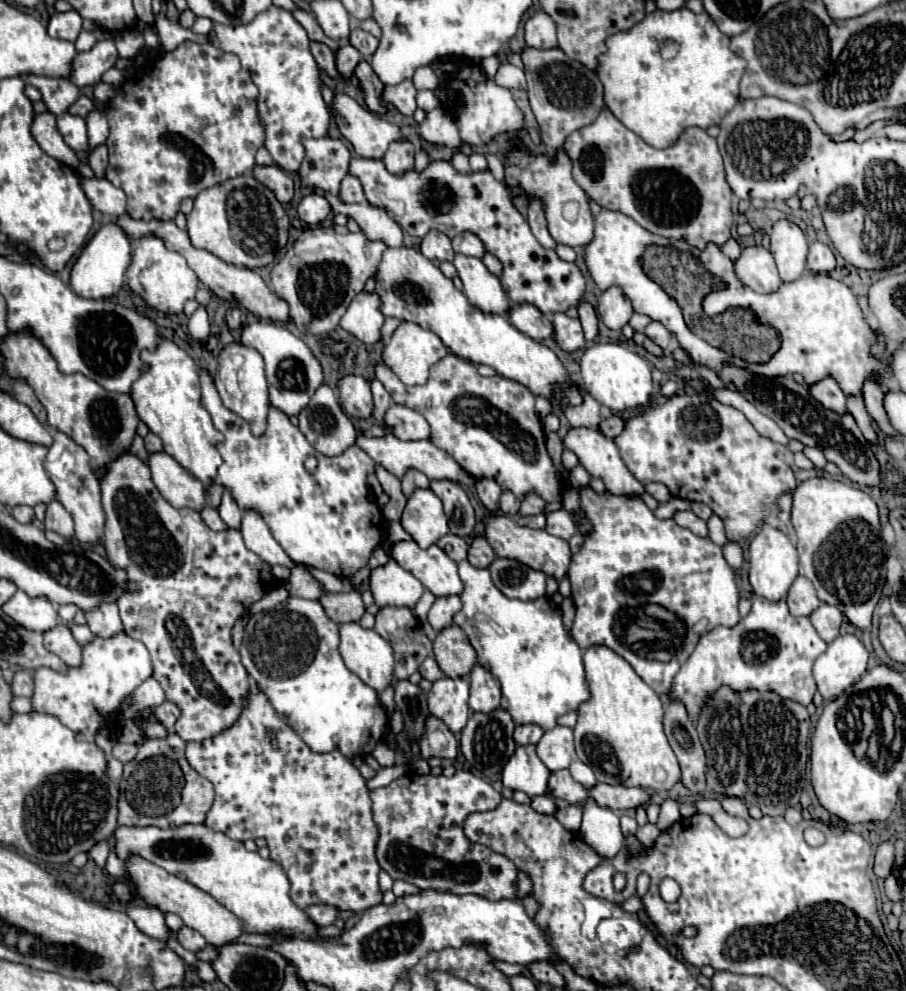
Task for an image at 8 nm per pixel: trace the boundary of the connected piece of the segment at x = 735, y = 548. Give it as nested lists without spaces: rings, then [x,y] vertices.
[[[730,541],[730,543],[724,547],[724,557],[726,557],[728,565],[730,565],[734,571],[738,571],[738,569],[742,567],[742,563],[744,563],[742,549],[740,549],[740,545],[734,543],[734,541]]]

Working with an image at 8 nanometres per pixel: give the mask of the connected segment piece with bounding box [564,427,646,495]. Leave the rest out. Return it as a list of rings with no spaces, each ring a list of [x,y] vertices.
[[[578,427],[578,429],[570,429],[566,439],[564,439],[564,447],[573,451],[578,455],[580,463],[586,467],[586,471],[594,477],[600,477],[606,485],[606,489],[610,493],[622,495],[622,493],[646,493],[644,483],[640,483],[624,465],[620,451],[616,447],[614,441],[606,439],[602,433],[598,433],[596,429],[588,429],[588,427]]]

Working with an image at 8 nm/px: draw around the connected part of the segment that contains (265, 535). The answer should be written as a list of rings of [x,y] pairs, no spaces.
[[[244,509],[242,527],[240,533],[244,537],[244,543],[250,551],[254,551],[264,563],[268,565],[284,565],[292,567],[292,559],[284,553],[284,549],[278,545],[278,541],[270,535],[264,519],[254,509]]]

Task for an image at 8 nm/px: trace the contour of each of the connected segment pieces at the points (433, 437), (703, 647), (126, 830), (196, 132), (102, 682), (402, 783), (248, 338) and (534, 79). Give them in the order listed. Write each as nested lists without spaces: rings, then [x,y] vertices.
[[[448,353],[438,363],[434,363],[434,367],[430,367],[430,377],[424,385],[404,385],[386,365],[376,367],[376,377],[392,395],[394,403],[406,405],[426,417],[430,425],[430,443],[448,451],[474,479],[494,479],[502,491],[512,491],[516,497],[534,491],[548,503],[560,499],[562,487],[556,481],[556,469],[546,453],[546,437],[542,421],[534,409],[534,395],[526,391],[522,383],[514,383],[502,375],[482,377],[472,361],[462,359],[454,353]]]
[[[754,595],[750,613],[742,617],[738,625],[716,627],[702,635],[698,647],[674,677],[668,701],[678,699],[686,707],[692,723],[698,721],[702,703],[706,703],[706,699],[724,685],[738,693],[746,689],[774,691],[784,699],[808,705],[816,693],[812,665],[826,647],[828,643],[814,631],[810,619],[792,617],[784,599],[774,603]]]
[[[182,825],[172,829],[118,827],[114,837],[118,859],[126,861],[132,855],[138,855],[154,865],[160,865],[168,873],[196,885],[228,911],[232,911],[236,917],[240,917],[246,933],[280,931],[288,937],[318,939],[318,925],[314,925],[304,915],[304,909],[294,905],[288,897],[290,883],[284,871],[274,861],[246,851],[242,841],[234,841],[206,825]]]
[[[184,41],[174,51],[160,53],[152,63],[124,81],[104,107],[110,123],[110,135],[106,139],[110,163],[104,177],[126,193],[126,213],[142,221],[170,221],[178,213],[184,197],[196,197],[202,189],[250,173],[254,169],[254,155],[264,147],[266,139],[266,127],[258,119],[256,97],[258,89],[250,73],[238,63],[238,57],[212,43],[198,45]]]
[[[120,633],[112,639],[96,637],[82,649],[82,667],[68,669],[66,675],[60,675],[48,667],[36,669],[32,673],[34,677],[32,707],[38,713],[58,717],[62,725],[66,725],[72,731],[78,731],[80,739],[94,741],[100,727],[104,725],[114,727],[114,723],[110,721],[116,719],[118,705],[150,675],[152,675],[152,661],[148,649],[140,641],[128,637],[126,633]]]
[[[456,771],[452,777],[432,777],[408,773],[394,783],[372,791],[372,811],[374,821],[378,825],[380,837],[376,843],[376,857],[380,867],[392,877],[408,881],[420,889],[434,891],[450,891],[454,895],[482,895],[486,899],[518,899],[518,867],[506,859],[506,855],[498,855],[490,847],[470,843],[462,831],[462,823],[468,813],[492,811],[502,801],[502,795],[484,779],[472,775],[470,771]]]
[[[254,321],[242,329],[240,343],[246,347],[254,347],[266,363],[266,379],[270,391],[270,403],[286,413],[288,417],[298,415],[314,395],[314,391],[322,385],[322,365],[316,355],[308,349],[308,345],[292,335],[284,325],[270,321]]]
[[[524,47],[520,57],[524,61],[530,107],[540,125],[542,143],[546,145],[548,153],[552,153],[564,145],[564,139],[572,131],[590,125],[604,109],[602,83],[598,81],[596,73],[590,71],[588,67],[582,67],[582,63],[578,61],[572,63],[560,47],[552,49]]]

